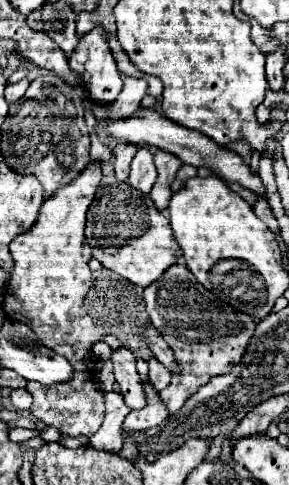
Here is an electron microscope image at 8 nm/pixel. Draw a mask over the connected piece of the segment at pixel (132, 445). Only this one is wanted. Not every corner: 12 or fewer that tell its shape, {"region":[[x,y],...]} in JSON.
{"region":[[124,438],[120,456],[132,460],[140,454],[134,438]]}

